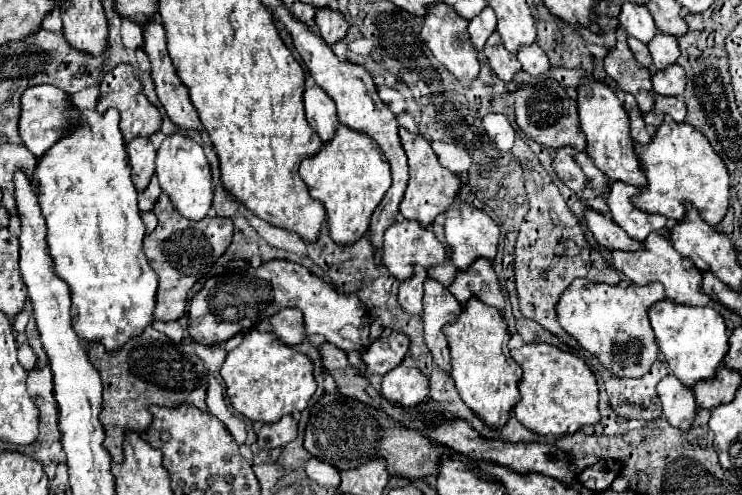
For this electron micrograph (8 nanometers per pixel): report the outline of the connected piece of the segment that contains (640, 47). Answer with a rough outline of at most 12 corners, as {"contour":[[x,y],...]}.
{"contour":[[627,37],[629,49],[643,67],[651,67],[645,43]]}

